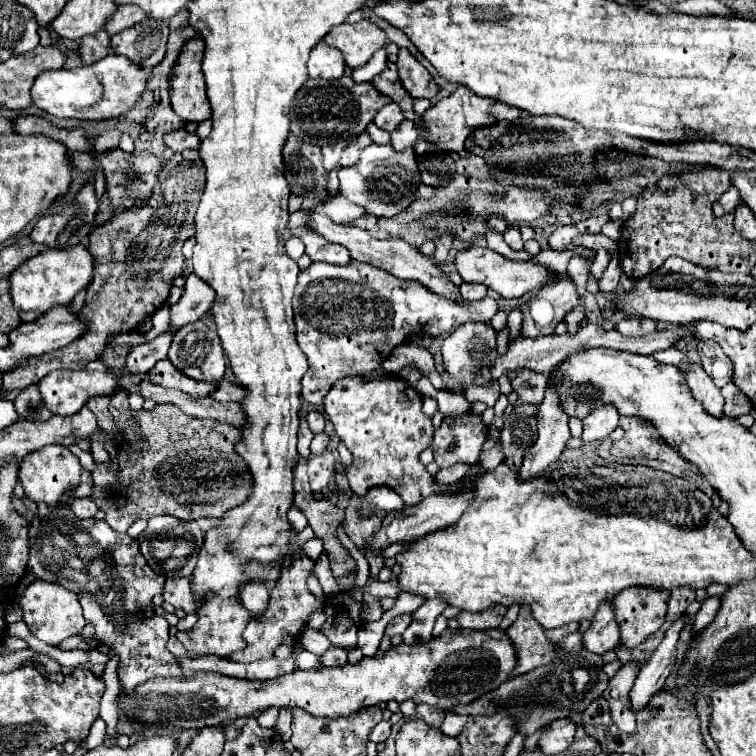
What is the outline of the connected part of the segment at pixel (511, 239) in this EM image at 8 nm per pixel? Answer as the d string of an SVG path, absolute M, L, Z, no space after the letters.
M509 227L505 233L503 233L503 237L505 237L505 243L513 249L513 251L521 251L523 249L523 239L521 239L521 233L519 233L519 227Z

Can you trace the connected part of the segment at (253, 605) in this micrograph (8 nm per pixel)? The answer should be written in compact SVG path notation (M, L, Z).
M253 581L253 583L245 583L239 591L241 591L239 593L241 603L251 613L251 617L263 615L263 609L269 605L269 591L267 591L267 587Z

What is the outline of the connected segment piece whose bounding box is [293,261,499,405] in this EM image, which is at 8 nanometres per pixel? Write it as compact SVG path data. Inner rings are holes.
M353 261L349 265L329 265L329 263L311 263L307 269L299 273L295 295L293 295L293 311L297 325L299 347L309 361L309 369L301 379L301 397L311 405L323 405L323 399L329 387L347 375L361 375L381 367L381 363L389 357L389 353L411 335L431 335L437 337L441 333L453 331L457 325L467 321L491 321L497 313L499 305L493 297L485 297L481 301L469 301L469 307L457 307L457 303L449 303L449 299L441 299L421 287L421 283L403 281L393 277L379 267L369 263Z

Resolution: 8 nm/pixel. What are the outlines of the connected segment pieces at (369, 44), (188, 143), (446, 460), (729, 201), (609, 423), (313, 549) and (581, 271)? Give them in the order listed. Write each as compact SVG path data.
M363 19L359 23L341 23L337 27L333 27L323 41L339 51L343 51L345 55L345 63L349 67L361 67L365 65L371 55L379 49L387 45L387 37L385 31L379 29L375 23Z
M183 128L176 129L173 133L165 135L165 145L169 149L177 151L185 151L185 149L197 149L199 147L199 137L195 133L190 133Z
M463 413L457 417L445 417L441 427L435 429L433 453L435 463L451 467L455 463L477 463L481 447L487 439L487 427L475 413Z
M731 187L729 191L725 191L725 193L713 203L713 213L715 213L717 217L721 217L721 215L725 215L725 213L733 213L739 203L741 203L739 191L737 191L735 187Z
M597 407L585 421L583 421L583 445L589 445L593 441L607 439L619 425L619 415L613 411L613 407Z
M313 537L313 539L309 539L309 541L303 545L303 551L305 551L305 555L309 555L313 561L317 561L317 557L319 557L321 551L323 551L323 543L321 543L317 537Z
M571 257L569 267L567 267L567 273L569 273L569 277L575 281L577 291L579 291L579 295L583 297L583 295L585 295L587 273L589 273L589 263L587 263L585 259L581 259L581 257Z

